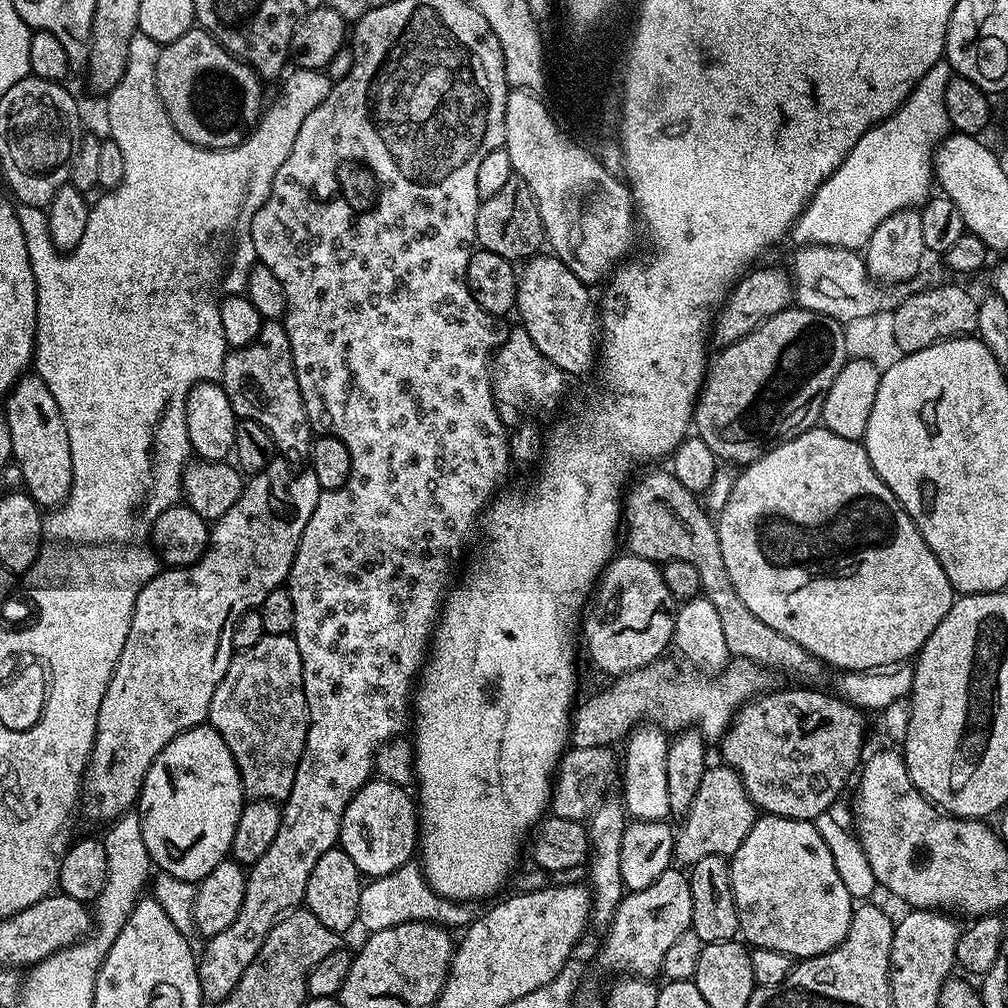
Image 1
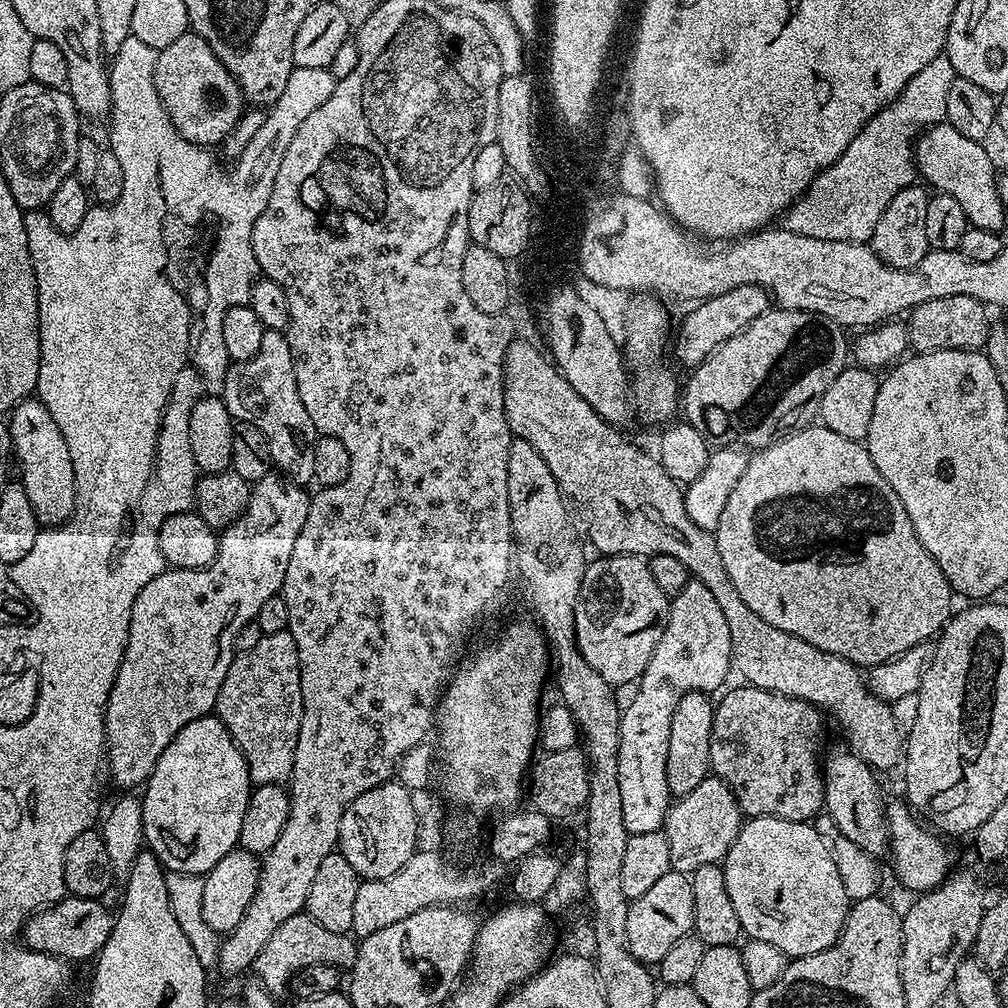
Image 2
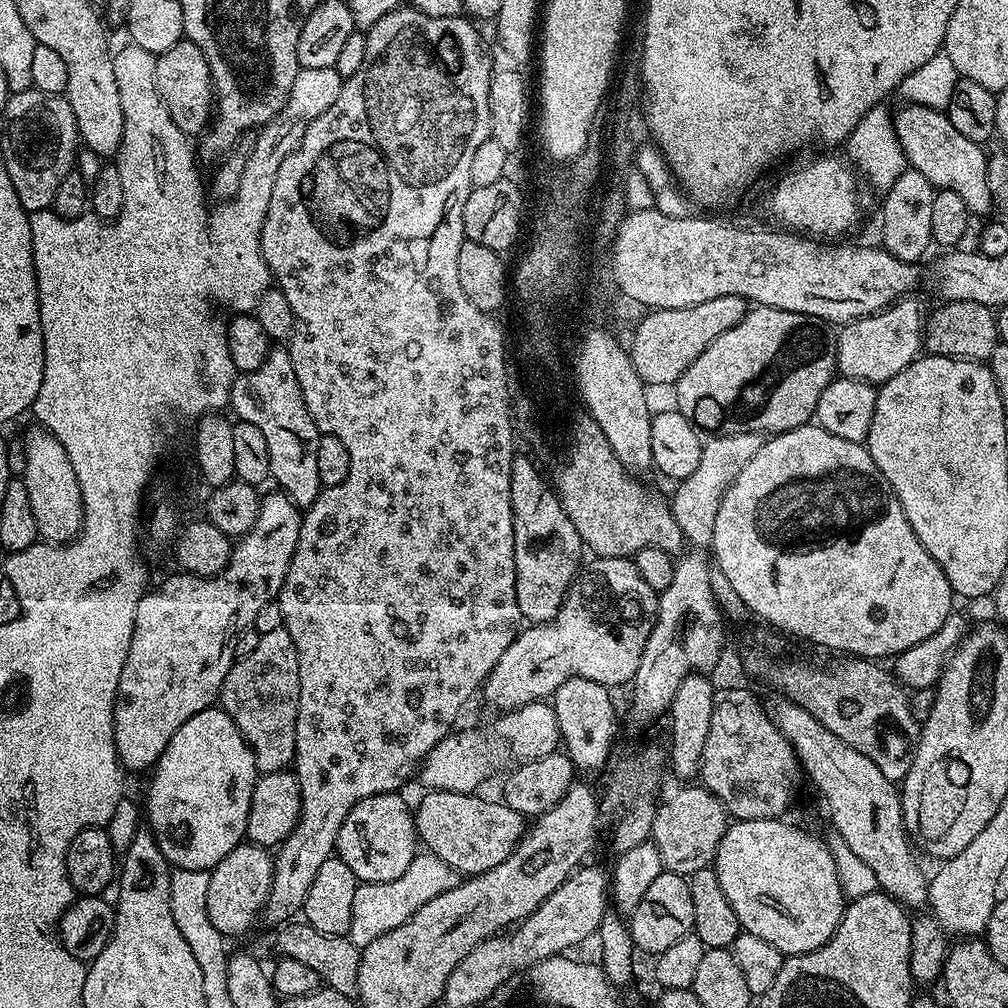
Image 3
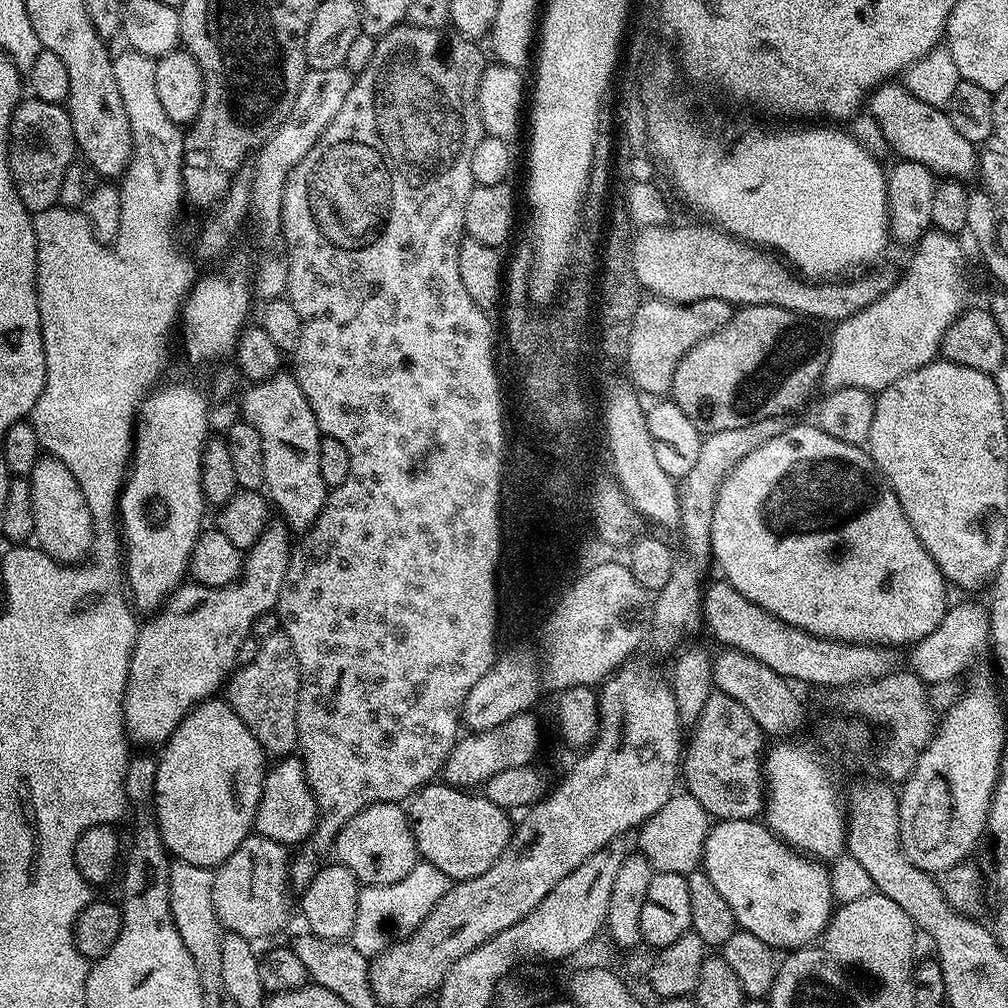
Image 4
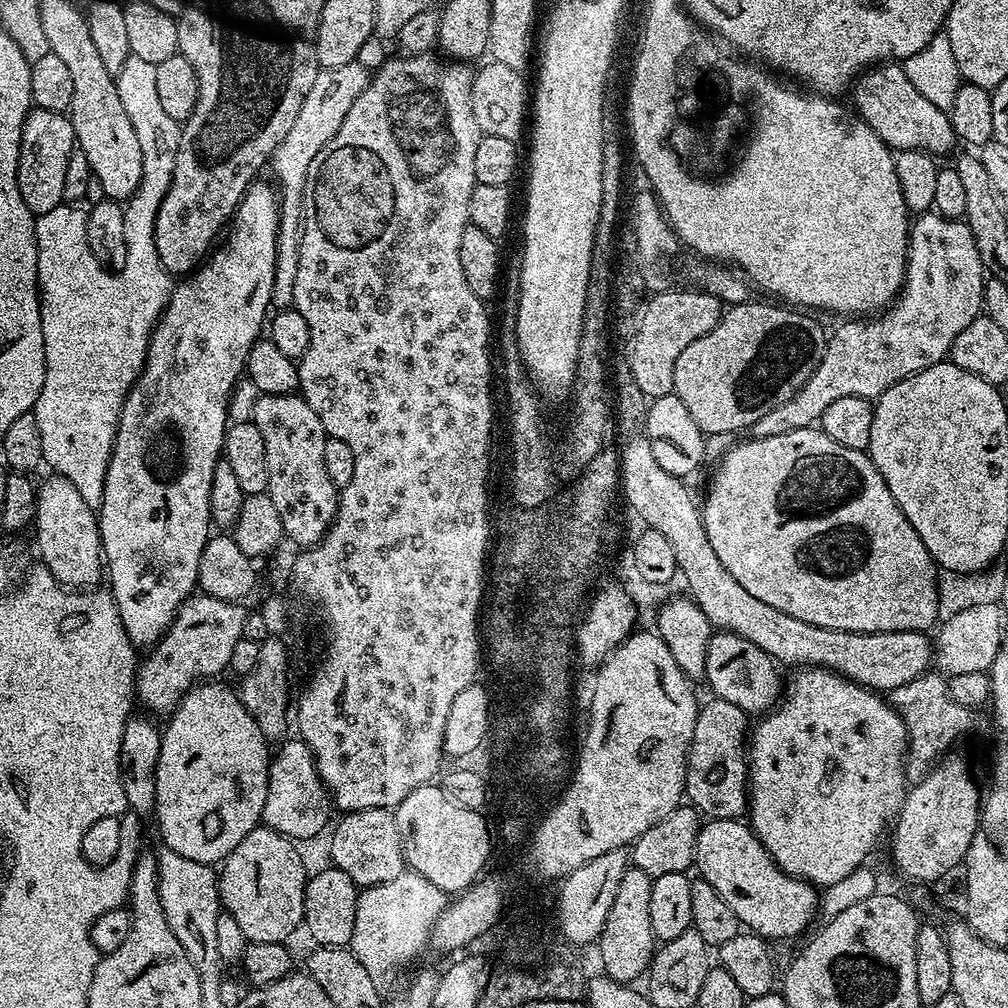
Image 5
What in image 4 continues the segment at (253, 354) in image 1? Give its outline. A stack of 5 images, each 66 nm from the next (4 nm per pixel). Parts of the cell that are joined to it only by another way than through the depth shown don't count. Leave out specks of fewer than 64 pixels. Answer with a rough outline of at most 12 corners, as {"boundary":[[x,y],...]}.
{"boundary":[[291,371],[247,385],[264,488],[293,533],[330,491],[321,430]]}

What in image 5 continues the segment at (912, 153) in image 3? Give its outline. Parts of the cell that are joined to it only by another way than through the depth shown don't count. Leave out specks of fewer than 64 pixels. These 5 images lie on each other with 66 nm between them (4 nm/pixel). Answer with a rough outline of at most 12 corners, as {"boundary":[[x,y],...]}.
{"boundary":[[899,63],[869,67],[855,115],[896,152],[941,158],[958,141],[947,111]]}

